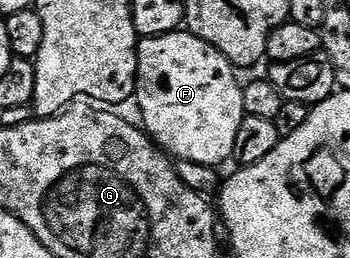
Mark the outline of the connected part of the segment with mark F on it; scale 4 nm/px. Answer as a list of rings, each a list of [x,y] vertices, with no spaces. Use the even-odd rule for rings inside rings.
[[[185,29],[141,39],[138,44],[138,75],[134,81],[136,103],[142,113],[141,125],[171,159],[215,168],[221,167],[221,162],[229,163],[234,157],[236,132],[240,132],[240,124],[247,115],[242,86],[234,74],[237,74],[235,67],[221,52]]]

